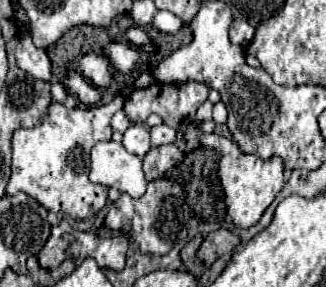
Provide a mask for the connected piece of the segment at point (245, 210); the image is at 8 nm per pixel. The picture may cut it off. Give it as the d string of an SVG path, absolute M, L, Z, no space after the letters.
M202 133L200 145L216 149L216 151L222 153L222 159L220 159L220 165L218 165L218 177L220 177L220 185L222 185L222 191L224 191L226 211L232 217L234 225L240 227L240 229L248 229L248 227L256 225L260 221L262 213L266 211L266 207L274 201L278 191L284 187L282 159L272 157L272 159L264 161L258 155L244 155L238 149L238 145L234 145L232 139L212 135L212 133Z

